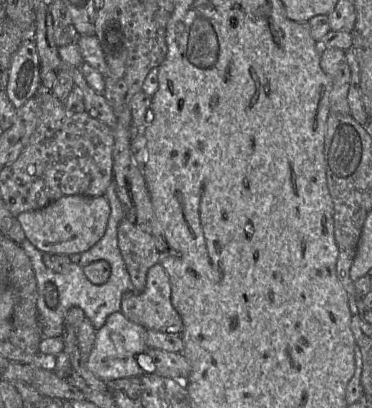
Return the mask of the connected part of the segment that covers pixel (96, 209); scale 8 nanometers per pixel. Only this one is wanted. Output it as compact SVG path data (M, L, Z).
M64 196L44 208L16 216L26 239L43 253L82 254L93 247L105 234L111 208L105 196Z

